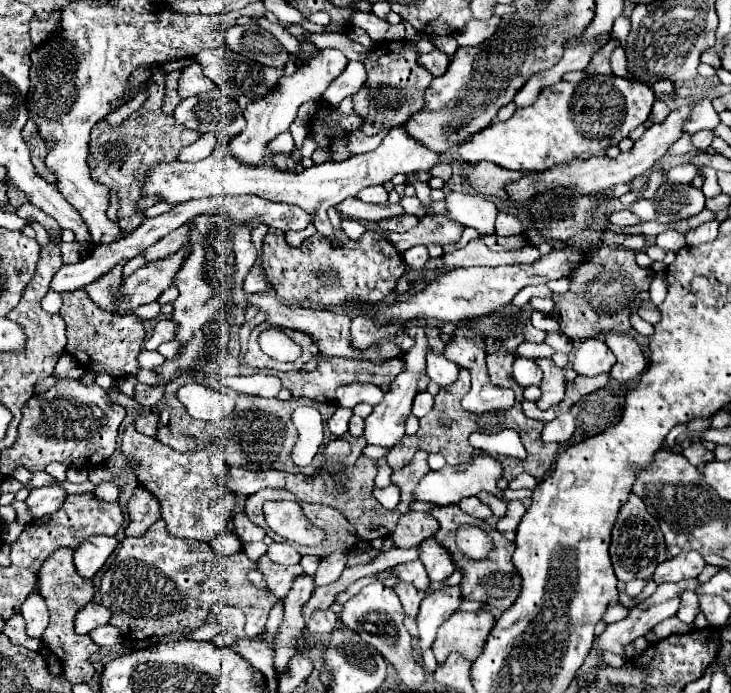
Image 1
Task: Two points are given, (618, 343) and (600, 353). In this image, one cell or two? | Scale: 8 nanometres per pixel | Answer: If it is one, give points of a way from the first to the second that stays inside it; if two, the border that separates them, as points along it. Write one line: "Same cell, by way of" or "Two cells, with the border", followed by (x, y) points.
Two cells, with the border (602, 336), (606, 346), (616, 356), (616, 363), (612, 366), (610, 373)

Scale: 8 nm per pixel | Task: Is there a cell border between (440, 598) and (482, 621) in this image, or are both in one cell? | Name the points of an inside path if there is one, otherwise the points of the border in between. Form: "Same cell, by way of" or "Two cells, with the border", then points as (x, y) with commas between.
Two cells, with the border (431, 648), (432, 644), (434, 643), (434, 640), (436, 639), (438, 628), (451, 616), (451, 613), (457, 611)

